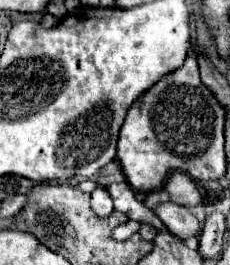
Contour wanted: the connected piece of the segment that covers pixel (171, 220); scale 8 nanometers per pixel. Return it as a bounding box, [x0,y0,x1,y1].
[156,204,202,240]

